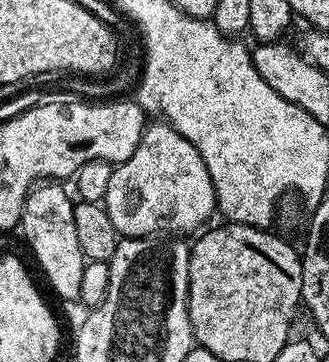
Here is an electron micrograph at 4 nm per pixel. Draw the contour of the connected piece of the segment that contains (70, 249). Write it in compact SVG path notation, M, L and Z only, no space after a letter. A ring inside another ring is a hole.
M41 183L29 190L21 208L19 218L20 232L25 232L25 241L33 252L35 260L41 264L47 280L61 297L79 298L79 283L83 279L86 259L75 236L73 222L74 202L69 201L61 183Z

